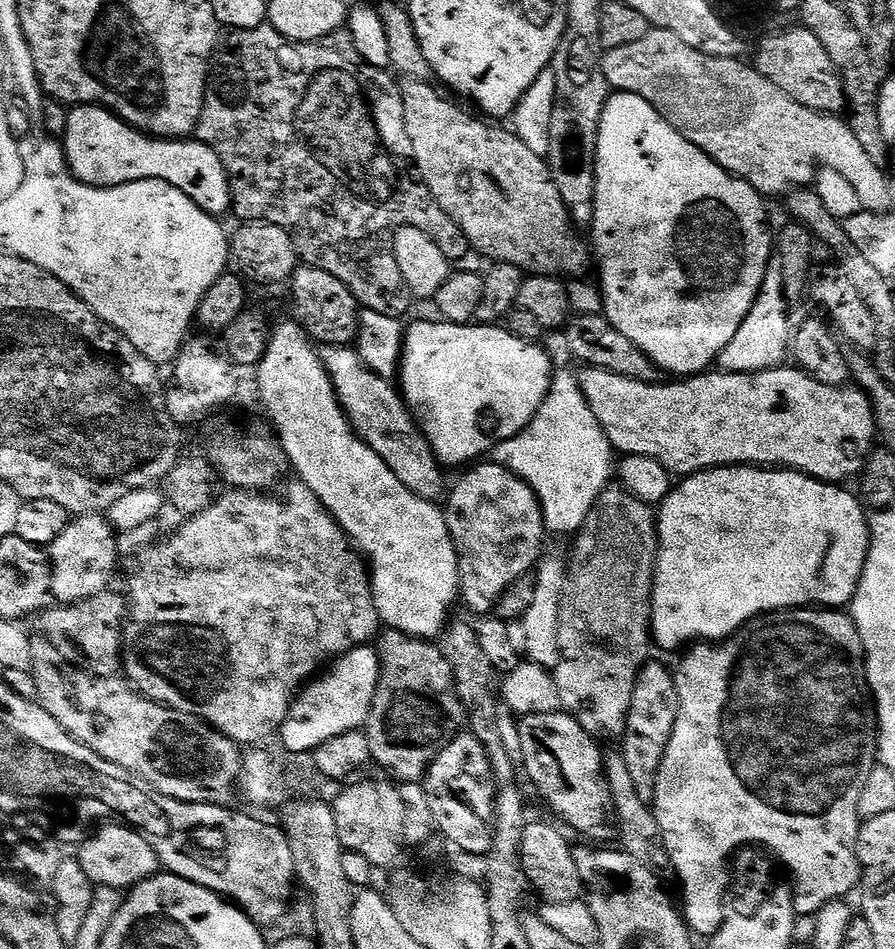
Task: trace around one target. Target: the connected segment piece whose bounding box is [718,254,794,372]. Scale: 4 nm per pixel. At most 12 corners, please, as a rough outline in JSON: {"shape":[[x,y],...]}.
{"shape":[[773,254],[758,298],[719,367],[765,372],[794,335],[782,262]]}

